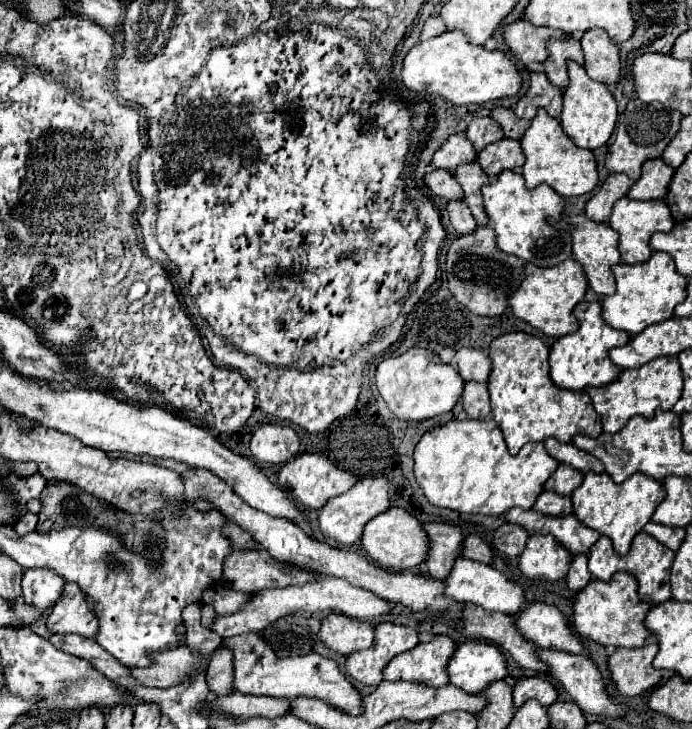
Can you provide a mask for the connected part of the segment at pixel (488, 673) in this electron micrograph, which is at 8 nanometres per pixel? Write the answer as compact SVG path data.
M466 642L458 646L454 658L448 664L450 682L470 694L486 690L492 682L508 676L506 658L494 646L486 642Z

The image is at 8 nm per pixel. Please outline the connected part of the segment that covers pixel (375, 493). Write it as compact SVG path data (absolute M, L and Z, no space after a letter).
M366 476L362 480L358 480L348 492L332 498L330 504L326 504L320 512L318 512L318 524L320 524L320 530L326 538L330 540L336 540L338 546L346 548L346 546L352 546L356 544L360 538L362 538L362 532L364 532L364 526L378 514L386 512L390 508L390 498L388 498L388 480L386 476L380 476L380 478L372 478L372 476Z

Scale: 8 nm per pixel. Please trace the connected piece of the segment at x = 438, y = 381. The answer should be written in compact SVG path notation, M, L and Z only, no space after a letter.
M412 348L402 356L386 358L378 364L376 388L388 408L398 418L420 422L450 412L464 392L464 380L450 364L444 364L432 350Z

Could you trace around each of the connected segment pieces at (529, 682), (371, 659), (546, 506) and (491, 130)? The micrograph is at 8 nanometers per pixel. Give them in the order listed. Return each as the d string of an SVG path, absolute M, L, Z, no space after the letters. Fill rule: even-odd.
M544 678L518 680L518 684L514 686L514 706L520 708L530 698L536 698L542 706L548 708L558 698L558 690Z
M382 622L376 626L374 646L370 650L350 654L346 658L346 670L354 680L368 686L378 686L382 682L382 670L386 668L386 664L394 656L418 646L418 642L420 638L414 628L394 622Z
M546 490L538 496L534 510L542 512L542 514L550 514L550 516L568 516L568 514L572 514L572 498Z
M490 116L484 118L474 118L466 130L466 138L474 144L474 148L480 152L484 150L488 144L498 142L504 138L504 132L500 128L500 124L496 120L492 120Z

